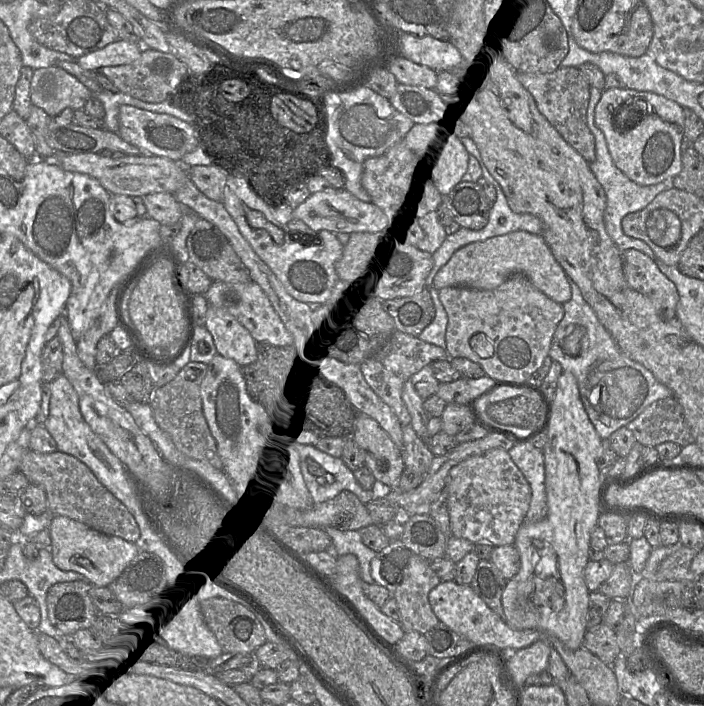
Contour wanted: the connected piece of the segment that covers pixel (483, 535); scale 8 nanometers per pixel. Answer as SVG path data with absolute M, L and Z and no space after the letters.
M495 448L460 462L449 471L446 488L452 536L467 539L474 544L479 542L491 543L494 547L514 544L515 534L524 523L529 509L531 488L508 451Z

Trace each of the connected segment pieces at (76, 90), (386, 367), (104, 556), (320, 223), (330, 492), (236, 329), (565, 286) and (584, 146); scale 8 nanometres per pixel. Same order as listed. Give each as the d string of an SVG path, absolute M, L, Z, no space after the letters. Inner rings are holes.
M58 66L38 68L33 71L30 83L30 100L32 105L45 111L49 116L58 116L65 108L74 111L84 109L85 103L93 93L76 77Z
M396 330L377 352L360 364L360 369L368 385L393 410L401 426L404 427L411 425L410 414L402 400L404 383L424 366L449 358L444 348Z
M54 515L49 532L54 564L63 571L84 575L92 585L99 587L109 586L140 552L136 542L105 535L66 516Z
M327 188L311 194L302 204L292 210L292 219L304 222L314 232L327 230L334 234L356 232L382 232L380 211L372 202L365 203L345 189Z
M300 444L301 473L305 485L314 503L326 502L342 491L350 491L366 505L377 496L378 490L364 490L355 479L351 471L343 462L342 458L335 458L328 455L313 445Z
M209 305L204 327L211 334L218 355L233 360L240 367L257 360L258 343L223 309Z
M513 231L484 241L467 244L453 253L439 269L433 287L468 287L478 290L495 289L513 275L522 275L553 301L564 304L571 298L569 278L554 258L541 235L527 231Z
M559 67L551 73L517 72L517 79L533 96L537 108L586 162L595 160L595 138L587 126L586 115L590 98L590 85L577 67Z

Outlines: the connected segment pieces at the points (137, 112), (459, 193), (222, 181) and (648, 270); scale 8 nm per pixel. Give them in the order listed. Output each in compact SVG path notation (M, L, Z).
M131 105L119 108L118 135L137 147L142 154L151 154L180 162L187 153L199 146L199 138L193 125L166 113L156 113Z
M461 181L446 197L454 221L471 230L486 226L493 204L477 182Z
M192 166L188 169L189 179L207 198L223 203L227 172L220 166Z
M629 249L622 253L623 273L630 288L648 297L661 317L676 317L679 300L675 284L666 277L657 264L642 252Z

